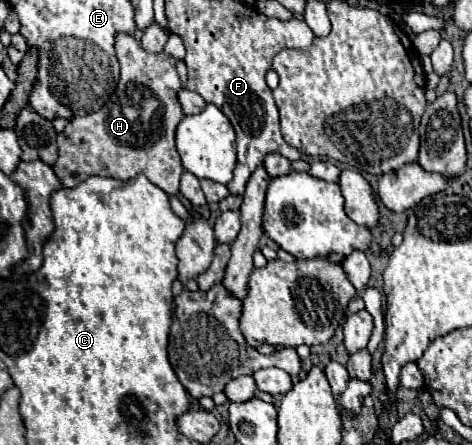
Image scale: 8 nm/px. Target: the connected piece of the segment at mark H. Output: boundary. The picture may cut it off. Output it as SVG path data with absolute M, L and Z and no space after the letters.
M117 34L115 36L115 50L117 60L121 64L121 80L115 90L115 100L107 102L101 110L87 114L87 116L75 116L67 122L67 128L57 136L59 144L59 158L53 164L55 174L59 176L61 184L67 188L79 186L79 182L85 182L91 176L107 176L121 182L127 182L135 178L137 174L147 174L147 178L157 184L167 194L179 194L179 180L185 172L179 152L175 148L175 128L185 116L177 92L181 88L181 80L175 70L175 60L161 54L147 54L135 38L129 34Z

